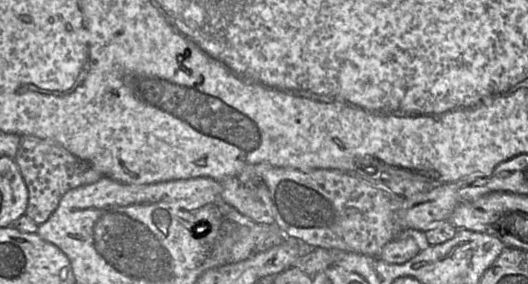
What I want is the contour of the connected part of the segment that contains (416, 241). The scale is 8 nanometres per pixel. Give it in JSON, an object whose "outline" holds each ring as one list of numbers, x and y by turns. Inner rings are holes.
{"outline":[[411,230,405,238,393,239,381,250,379,258,391,264,403,264,415,257,422,249,425,240,425,231]]}

